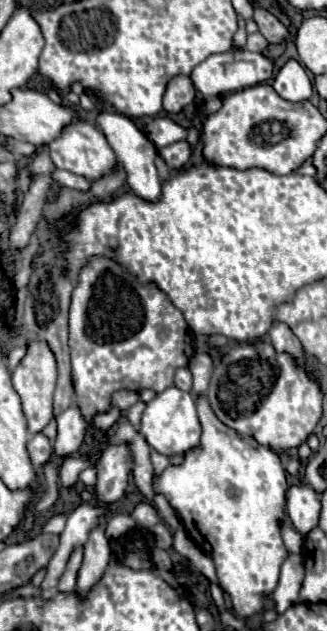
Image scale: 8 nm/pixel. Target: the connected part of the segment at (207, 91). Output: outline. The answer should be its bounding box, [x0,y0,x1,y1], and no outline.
[191,51,273,97]

